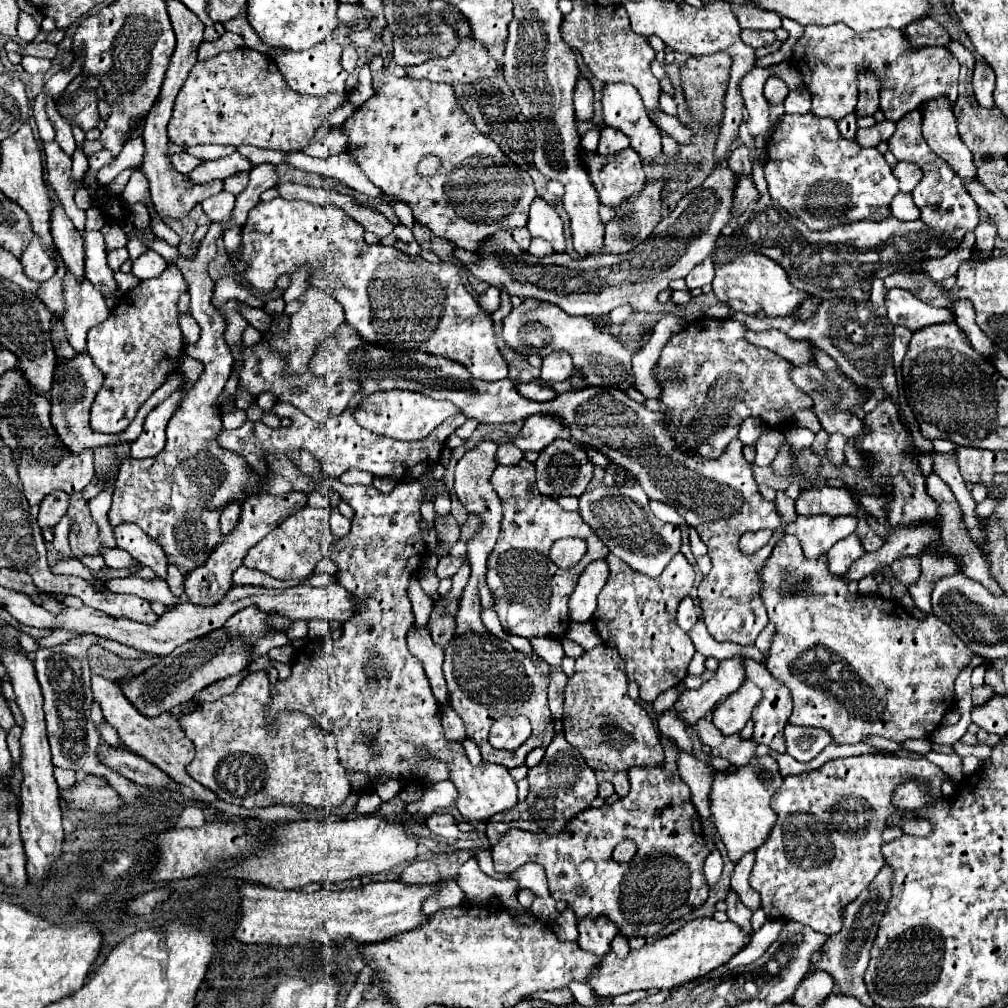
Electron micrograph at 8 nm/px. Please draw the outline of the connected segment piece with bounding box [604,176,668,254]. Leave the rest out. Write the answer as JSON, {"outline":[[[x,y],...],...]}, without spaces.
{"outline":[[[660,176],[654,180],[650,178],[650,180],[646,180],[644,190],[640,194],[636,194],[636,198],[630,198],[628,202],[622,202],[616,208],[616,216],[610,222],[606,222],[606,236],[604,236],[606,254],[630,252],[632,248],[642,244],[652,234],[652,230],[662,220],[662,190],[666,188],[666,184],[668,184],[666,176]]]}

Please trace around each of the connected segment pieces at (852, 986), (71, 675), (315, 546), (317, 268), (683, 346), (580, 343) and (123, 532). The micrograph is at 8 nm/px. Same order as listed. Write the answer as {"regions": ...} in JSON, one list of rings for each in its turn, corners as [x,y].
{"regions":[[[[884,864],[880,868],[878,876],[874,878],[874,882],[856,900],[848,902],[848,906],[844,908],[842,930],[828,938],[828,942],[822,946],[822,960],[818,964],[812,964],[812,968],[810,968],[810,972],[814,972],[814,970],[830,972],[832,978],[836,982],[840,982],[840,988],[842,988],[844,994],[856,996],[866,1006],[872,1006],[872,998],[866,992],[862,976],[864,976],[866,966],[868,966],[870,948],[872,948],[872,942],[876,938],[880,918],[882,918],[882,914],[884,914],[884,910],[886,910],[886,906],[890,902],[890,896],[892,896],[890,892],[892,892],[892,866]]],[[[82,634],[82,640],[80,636],[76,636],[64,644],[58,644],[52,648],[40,648],[34,654],[36,676],[44,694],[44,714],[46,714],[46,726],[48,726],[52,762],[54,766],[60,766],[60,768],[72,768],[75,772],[84,771],[87,774],[105,778],[122,794],[122,798],[128,804],[134,804],[138,798],[138,790],[134,782],[112,772],[100,762],[97,756],[100,734],[96,732],[90,720],[92,692],[90,692],[90,668],[86,658],[86,650],[96,642],[98,642],[96,636]]],[[[304,506],[296,514],[288,516],[272,534],[262,538],[252,550],[248,550],[244,558],[244,566],[262,570],[278,580],[290,580],[290,578],[300,580],[310,576],[316,562],[326,558],[326,550],[330,548],[332,542],[336,542],[336,536],[332,534],[328,524],[328,514],[330,510],[326,508]]],[[[276,196],[274,200],[260,202],[250,210],[246,224],[242,226],[242,250],[238,258],[232,256],[232,260],[248,262],[248,270],[242,276],[250,286],[262,292],[270,292],[276,286],[276,278],[280,274],[290,274],[298,264],[308,262],[314,268],[314,274],[320,274],[320,278],[312,278],[312,284],[324,288],[342,304],[346,320],[358,330],[364,340],[380,344],[388,350],[422,350],[428,354],[446,356],[464,364],[472,372],[472,378],[506,378],[508,364],[496,348],[492,318],[466,290],[458,276],[458,268],[448,262],[426,262],[420,256],[402,254],[400,250],[384,246],[380,242],[366,244],[362,234],[362,224],[358,224],[336,206],[320,206],[306,200],[286,200],[282,196]]],[[[706,318],[690,322],[678,336],[670,338],[670,342],[664,346],[658,370],[660,372],[678,372],[678,380],[662,382],[662,394],[660,402],[668,408],[664,412],[664,426],[670,430],[672,438],[676,440],[678,448],[684,450],[684,454],[696,456],[696,458],[720,458],[728,444],[738,438],[740,424],[748,418],[760,418],[768,426],[774,426],[774,420],[792,420],[792,416],[798,410],[812,408],[812,400],[806,394],[800,394],[800,390],[792,384],[788,376],[788,360],[780,358],[778,354],[758,348],[746,342],[744,338],[746,326],[738,324],[734,320],[718,320],[718,318]]],[[[524,300],[520,308],[512,308],[512,312],[502,320],[502,338],[520,356],[548,356],[550,352],[566,350],[572,356],[574,366],[582,372],[588,386],[626,390],[634,384],[630,364],[632,352],[626,346],[622,346],[622,342],[614,336],[598,332],[594,318],[570,316],[554,304]]],[[[122,522],[120,526],[114,526],[114,540],[116,546],[130,552],[134,560],[138,560],[144,566],[150,566],[158,578],[166,578],[166,556],[160,544],[152,542],[144,530],[140,530],[134,522]]]]}

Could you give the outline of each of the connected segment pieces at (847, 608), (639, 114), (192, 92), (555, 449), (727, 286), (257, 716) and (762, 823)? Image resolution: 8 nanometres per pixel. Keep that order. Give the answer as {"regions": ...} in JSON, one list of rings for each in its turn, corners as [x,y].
{"regions":[[[[792,534],[784,536],[774,546],[768,562],[764,564],[764,570],[760,570],[760,582],[762,582],[760,598],[762,598],[762,602],[764,602],[766,610],[768,610],[770,624],[774,624],[774,636],[772,636],[772,644],[770,644],[770,660],[768,660],[766,666],[768,666],[768,672],[778,682],[788,686],[790,692],[792,692],[794,710],[792,710],[792,716],[790,716],[790,724],[824,728],[824,730],[828,730],[832,734],[832,742],[836,742],[836,744],[856,744],[868,734],[884,736],[884,738],[896,740],[896,742],[902,742],[902,740],[908,740],[908,738],[928,738],[940,726],[944,712],[950,710],[950,706],[954,702],[954,680],[960,674],[960,670],[970,664],[970,658],[974,656],[970,652],[970,648],[954,634],[954,630],[946,622],[942,622],[934,614],[928,614],[924,620],[916,620],[904,608],[898,608],[900,604],[896,600],[892,602],[892,600],[886,600],[882,596],[850,594],[848,588],[846,588],[844,578],[830,574],[826,554],[824,554],[824,558],[818,558],[818,560],[804,558],[804,554],[800,550],[800,542]]],[[[610,82],[602,90],[602,112],[604,122],[608,126],[614,126],[622,130],[630,138],[630,148],[634,148],[640,158],[648,164],[658,164],[662,156],[662,144],[660,144],[660,128],[648,118],[644,104],[640,102],[640,94],[636,94],[634,86],[628,86],[624,82]]],[[[242,48],[198,60],[176,96],[168,138],[182,146],[250,144],[284,152],[302,150],[314,136],[314,130],[326,122],[328,114],[346,100],[346,94],[312,98],[294,92],[284,82],[274,60],[270,62],[268,58],[262,52]]],[[[554,440],[536,460],[536,484],[546,496],[580,496],[590,478],[592,462],[572,440]]],[[[748,254],[740,256],[732,262],[722,264],[716,270],[712,290],[716,298],[724,304],[728,304],[734,310],[740,310],[748,316],[756,316],[764,312],[766,318],[778,318],[778,316],[792,316],[804,300],[808,300],[808,294],[798,290],[790,284],[786,270],[776,264],[774,260],[762,256],[762,254]]],[[[256,672],[248,674],[248,678],[244,678],[244,682],[236,688],[236,692],[226,694],[224,698],[218,698],[214,702],[198,704],[192,712],[184,714],[180,718],[180,728],[196,746],[196,756],[186,768],[188,774],[202,786],[216,792],[216,796],[222,798],[224,802],[238,804],[244,808],[266,808],[266,806],[288,806],[288,804],[334,808],[342,804],[344,798],[350,794],[350,784],[346,780],[344,766],[340,766],[334,742],[326,738],[326,734],[320,730],[320,726],[316,726],[316,722],[312,722],[312,718],[306,718],[306,714],[300,712],[286,712],[286,710],[282,710],[274,718],[272,728],[276,732],[270,734],[266,722],[268,704],[270,704],[268,674]]],[[[772,756],[752,758],[744,766],[730,766],[728,772],[714,774],[714,786],[710,792],[710,812],[732,862],[738,862],[746,852],[754,852],[766,840],[770,828],[776,822],[776,814],[770,808],[770,800],[780,788],[780,784],[782,776],[778,770],[778,762]]]]}

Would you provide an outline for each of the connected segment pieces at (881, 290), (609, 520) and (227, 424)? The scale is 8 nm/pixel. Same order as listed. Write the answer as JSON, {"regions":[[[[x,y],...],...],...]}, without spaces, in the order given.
{"regions":[[[[876,278],[874,282],[872,282],[872,292],[870,292],[870,302],[872,304],[876,304],[876,306],[882,306],[884,304],[884,296],[886,296],[886,288],[884,288],[884,284],[882,284],[882,280],[880,278]]],[[[636,484],[598,486],[594,490],[586,490],[580,496],[580,516],[612,554],[646,576],[660,576],[672,556],[680,550],[680,528],[658,520],[648,506],[648,496]]],[[[230,410],[222,414],[222,424],[224,428],[238,428],[246,422],[246,412],[244,410]]]]}

